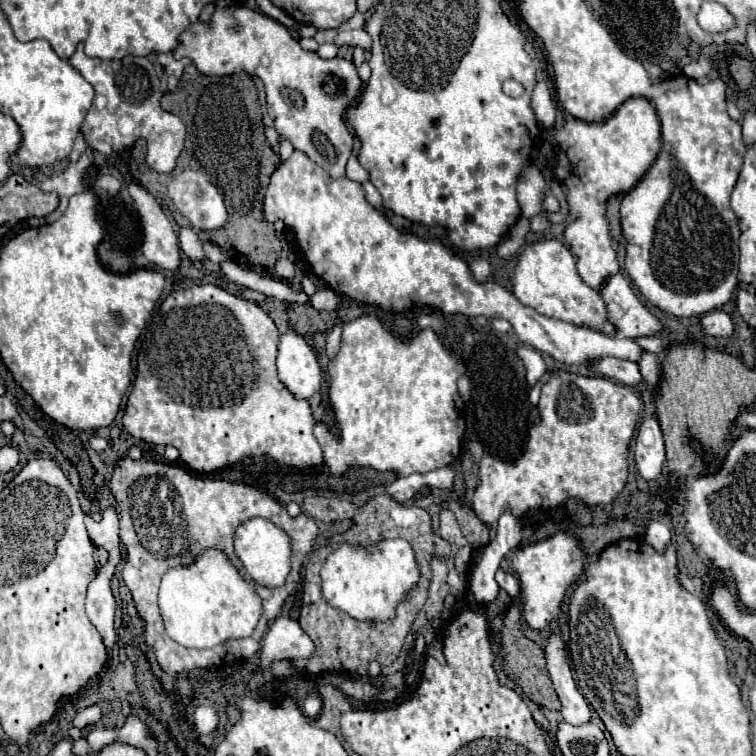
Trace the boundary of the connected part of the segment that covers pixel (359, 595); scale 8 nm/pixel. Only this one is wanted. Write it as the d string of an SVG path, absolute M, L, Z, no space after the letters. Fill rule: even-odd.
M383 539L373 545L339 543L321 567L321 593L329 605L357 621L391 621L395 607L417 587L421 571L405 539Z

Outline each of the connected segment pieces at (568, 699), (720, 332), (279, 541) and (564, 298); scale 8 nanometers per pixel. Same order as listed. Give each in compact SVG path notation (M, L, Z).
M561 635L549 637L545 645L545 657L547 657L547 671L561 701L563 719L571 725L587 723L591 719L591 707L573 679L573 669Z
M715 309L715 311L709 311L705 317L701 317L699 321L699 327L705 335L709 337L731 337L733 335L733 321L731 321L731 315L725 313L723 309Z
M253 517L237 527L233 545L235 545L235 555L241 559L245 571L255 583L267 589L285 585L285 579L291 571L291 541L289 541L289 535L281 527L261 517Z
M549 239L525 247L515 267L513 295L525 307L531 307L545 317L561 319L565 323L579 327L589 327L607 337L615 337L615 325L607 319L607 311L601 295L581 281L575 269L575 257L561 241Z

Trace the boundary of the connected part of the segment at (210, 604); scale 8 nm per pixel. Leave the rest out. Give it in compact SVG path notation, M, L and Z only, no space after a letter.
M207 549L193 565L175 567L163 575L159 589L159 609L165 629L183 647L205 649L227 639L249 637L261 617L259 595L219 549Z

